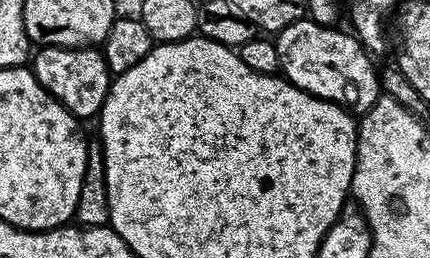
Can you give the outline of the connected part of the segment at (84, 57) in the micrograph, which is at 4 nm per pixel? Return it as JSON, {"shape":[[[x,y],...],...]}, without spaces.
{"shape":[[[45,45],[35,50],[30,61],[30,68],[38,83],[55,101],[60,101],[77,119],[95,118],[114,80],[108,71],[108,64],[99,48],[63,49]]]}

